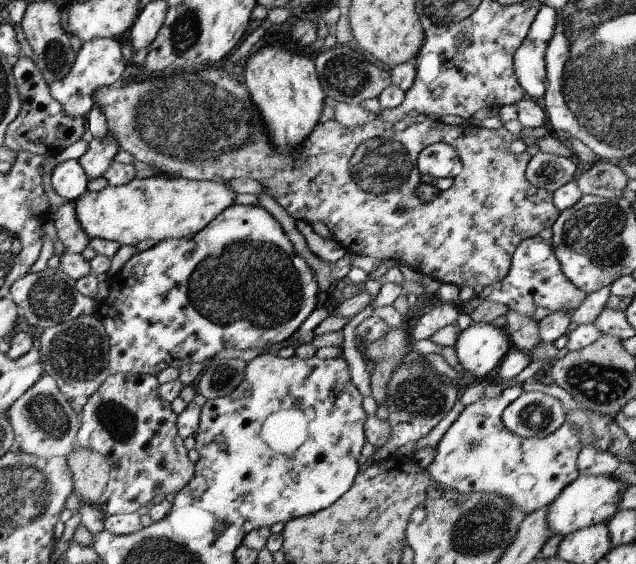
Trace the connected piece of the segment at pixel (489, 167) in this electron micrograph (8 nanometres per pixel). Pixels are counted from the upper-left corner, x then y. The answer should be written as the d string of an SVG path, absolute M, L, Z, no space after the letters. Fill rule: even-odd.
M208 65L197 70L196 74L172 74L168 78L152 77L148 80L140 82L130 82L130 84L122 84L120 88L114 85L102 86L94 92L92 96L92 104L98 107L106 120L107 134L112 136L118 144L118 150L124 150L138 161L144 164L150 164L154 168L156 174L166 175L169 177L181 177L184 179L193 179L196 181L213 181L213 182L230 182L230 180L250 178L256 180L264 186L264 191L281 208L294 220L304 221L311 224L322 224L326 226L330 232L331 239L336 241L346 253L351 255L363 255L374 258L375 260L395 260L399 264L418 272L422 276L430 276L434 280L441 283L456 285L458 288L474 287L477 284L488 287L502 280L507 276L510 268L512 254L516 246L520 244L520 240L537 236L537 234L546 228L551 228L556 221L558 211L553 206L552 196L549 191L533 188L524 177L527 163L531 156L526 151L521 154L512 154L509 150L510 144L515 140L514 136L500 126L496 130L487 130L479 126L470 124L461 126L446 125L435 118L428 116L405 117L399 122L388 123L379 119L373 122L356 126L355 128L343 128L338 122L328 120L328 122L316 124L312 128L312 132L308 132L308 138L304 138L304 142L298 148L292 148L290 152L278 152L270 138L262 116L258 112L258 108L254 106L247 89L236 82L230 74L226 74L222 68L215 68ZM433 143L448 144L458 156L461 164L461 173L453 180L450 188L442 191L439 190L438 196L430 202L417 202L414 207L408 207L405 203L408 197L416 196L416 186L419 182L419 172L416 168L417 153Z

